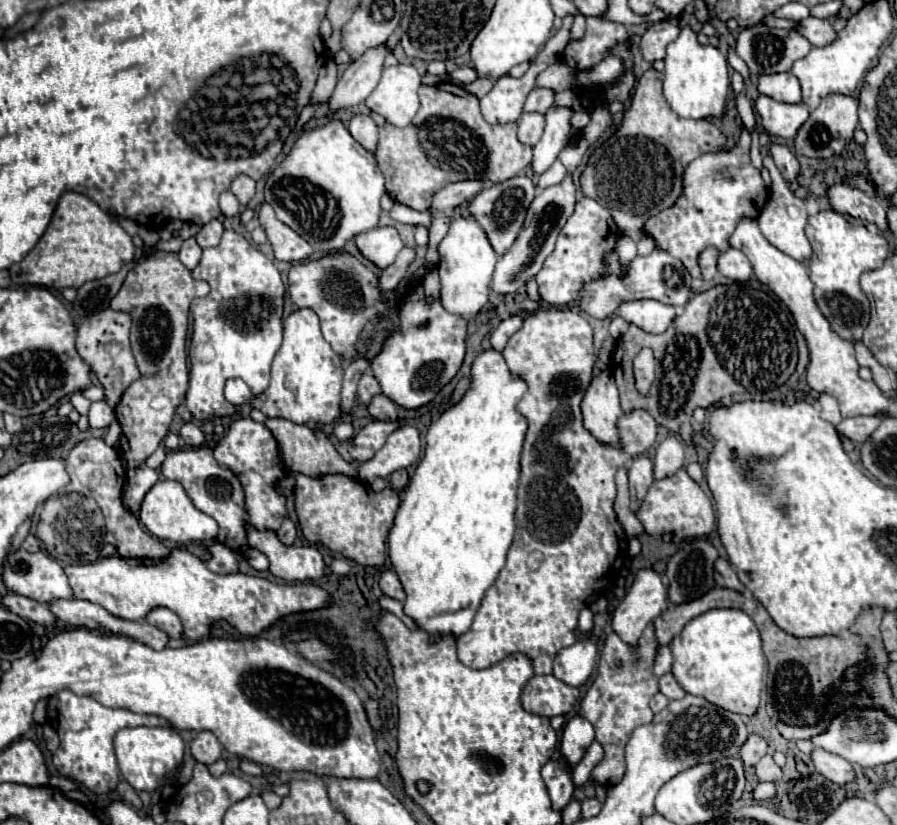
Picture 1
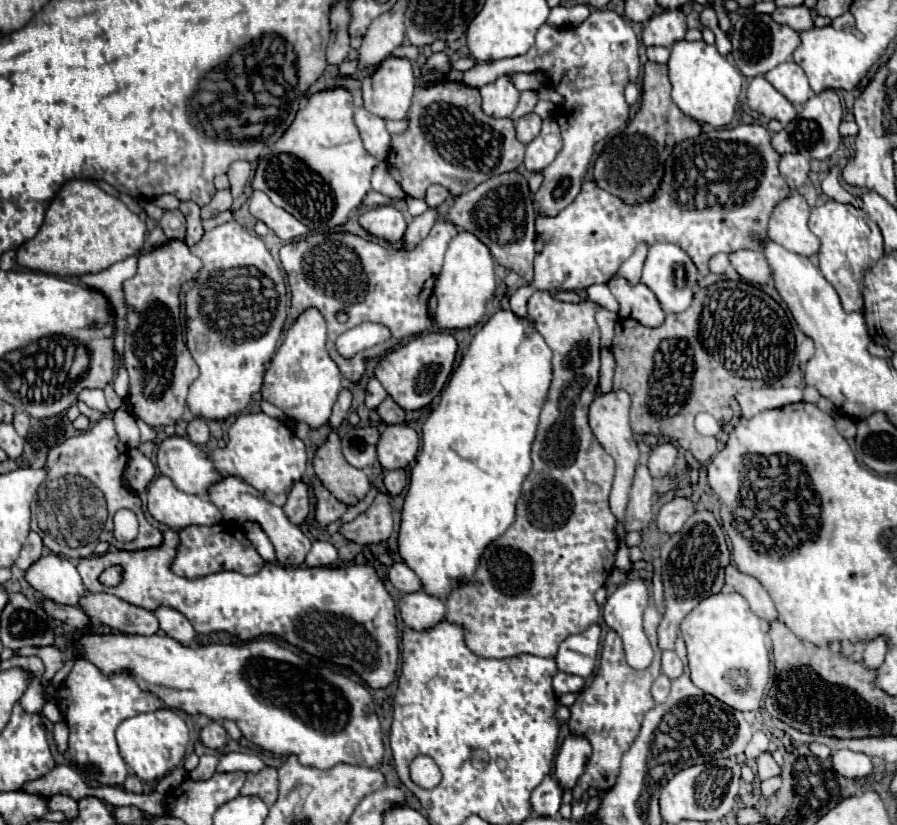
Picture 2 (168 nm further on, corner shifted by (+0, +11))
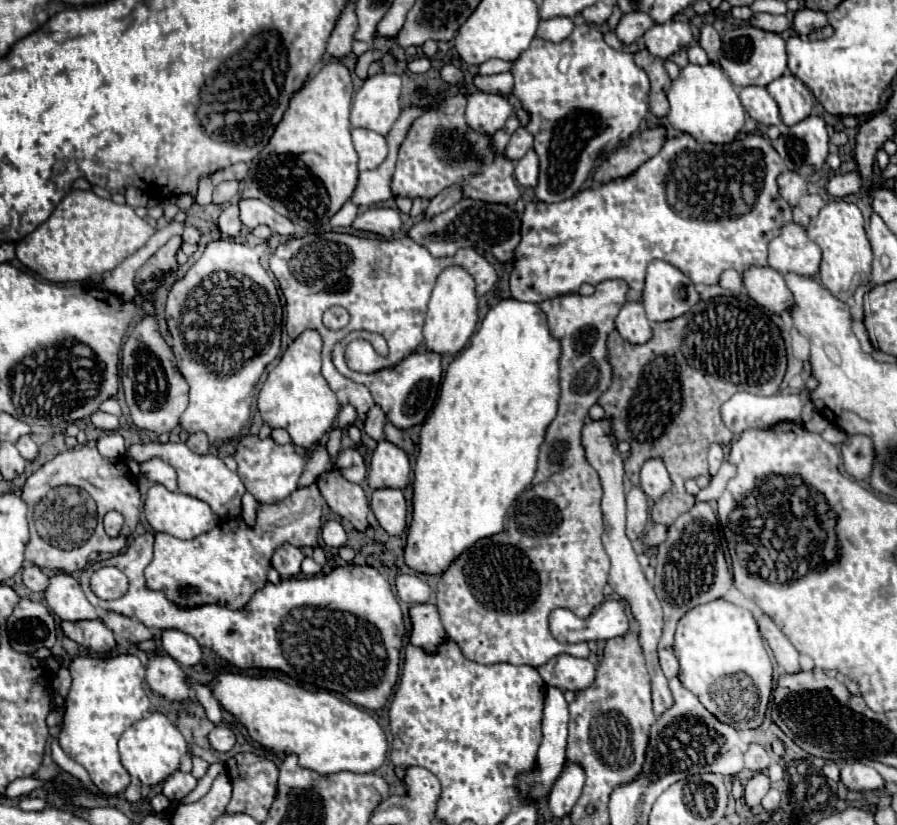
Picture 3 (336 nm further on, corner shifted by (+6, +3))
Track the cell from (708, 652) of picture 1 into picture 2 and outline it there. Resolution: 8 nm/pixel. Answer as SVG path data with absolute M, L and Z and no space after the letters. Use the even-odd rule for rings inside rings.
M719 592L701 600L681 622L693 684L735 710L759 710L769 682L769 648L765 642L769 623L757 618L747 600L735 592Z

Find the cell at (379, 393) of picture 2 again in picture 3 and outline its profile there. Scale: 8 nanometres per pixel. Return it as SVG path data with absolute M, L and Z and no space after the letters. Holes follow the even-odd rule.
M371 406L371 410L367 412L367 418L365 418L365 432L373 438L373 440L383 440L385 434L383 434L383 426L385 426L387 418L385 418L385 412L381 410L381 406Z

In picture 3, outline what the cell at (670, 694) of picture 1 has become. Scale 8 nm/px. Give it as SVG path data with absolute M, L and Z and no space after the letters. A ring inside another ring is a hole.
M671 648L659 650L659 662L661 662L661 670L663 670L665 678L673 678L679 674L679 662L677 662Z

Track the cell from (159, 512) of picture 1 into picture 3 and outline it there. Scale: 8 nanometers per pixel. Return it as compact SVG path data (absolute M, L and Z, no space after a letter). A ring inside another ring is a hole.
M153 484L149 488L143 512L145 512L145 518L155 532L165 532L165 534L171 534L171 536L181 538L181 540L201 536L201 534L205 534L217 526L217 516L213 516L209 504L205 504L203 500L185 496L181 492L169 492L161 484Z

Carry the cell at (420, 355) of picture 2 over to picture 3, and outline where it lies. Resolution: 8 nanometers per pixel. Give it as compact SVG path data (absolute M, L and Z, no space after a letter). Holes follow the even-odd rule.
M345 338L333 350L333 364L335 364L335 368L341 374L345 374L349 380L359 382L359 384L365 384L371 390L371 396L373 396L375 404L379 404L383 408L383 412L387 414L387 420L391 424L395 424L397 428L405 430L405 428L411 428L415 424L421 424L427 418L427 414L431 412L431 408L435 404L435 398L437 398L437 392L439 392L439 380L441 380L441 372L443 372L441 370L441 354L431 352L431 350L413 352L413 354L409 354L407 358L403 358L399 364L395 364L391 368L379 370L375 374L363 374L361 376L361 374L349 370L347 364L345 364L343 352L345 352L345 344L347 342L349 340Z

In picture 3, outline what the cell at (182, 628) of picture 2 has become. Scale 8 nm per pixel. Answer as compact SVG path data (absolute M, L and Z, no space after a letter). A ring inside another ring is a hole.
M163 630L161 632L163 650L173 656L181 666L195 666L201 660L201 646L189 634L181 630Z

